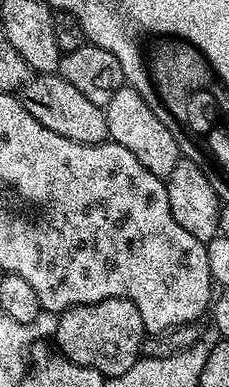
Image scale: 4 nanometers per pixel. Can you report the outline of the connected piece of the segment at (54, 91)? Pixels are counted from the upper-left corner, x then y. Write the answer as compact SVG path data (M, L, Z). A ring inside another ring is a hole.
M36 74L20 89L18 99L24 109L46 130L54 130L67 140L79 144L102 144L109 139L108 123L104 117L104 108L90 102L90 98L78 94L70 82L58 74Z

